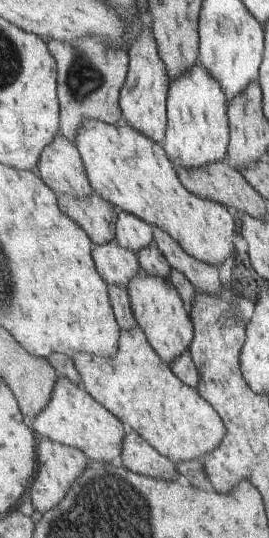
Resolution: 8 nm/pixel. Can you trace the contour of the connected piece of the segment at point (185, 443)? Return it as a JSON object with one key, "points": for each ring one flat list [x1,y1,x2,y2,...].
{"points":[[137,324,122,329,119,349,115,356,105,357,87,352,74,355,76,368,82,375,84,388,111,413,114,413,129,429,140,433,159,453,173,463,200,460,209,452,217,449,225,439,227,429,217,410,207,401,198,388,187,385,173,373,171,366,161,359,157,350,149,343,145,330]]}

